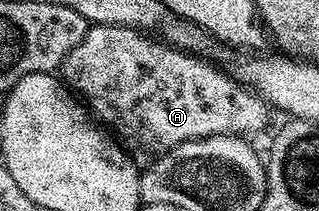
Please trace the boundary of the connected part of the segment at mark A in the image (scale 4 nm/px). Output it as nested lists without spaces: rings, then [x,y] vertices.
[[[104,23],[87,26],[86,36],[75,43],[68,57],[64,57],[60,75],[67,88],[80,97],[81,102],[105,124],[109,134],[121,143],[130,160],[145,169],[181,143],[217,135],[251,137],[269,125],[271,105],[257,91],[239,82],[229,70],[221,71],[202,58],[206,57],[180,51],[137,27]]]

